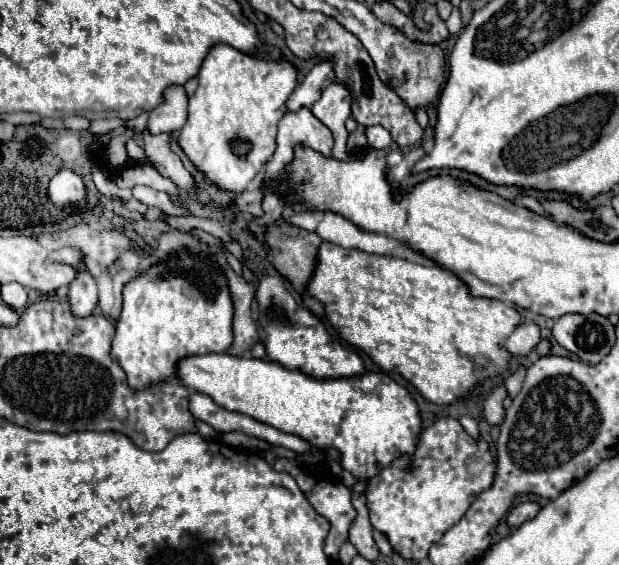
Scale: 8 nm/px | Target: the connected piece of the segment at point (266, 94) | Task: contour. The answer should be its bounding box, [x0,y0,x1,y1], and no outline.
[177,45,297,193]

